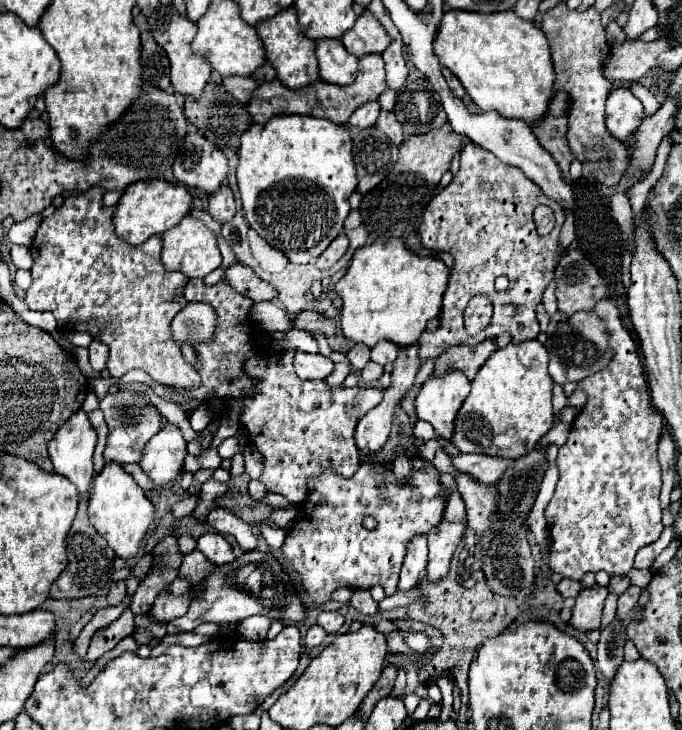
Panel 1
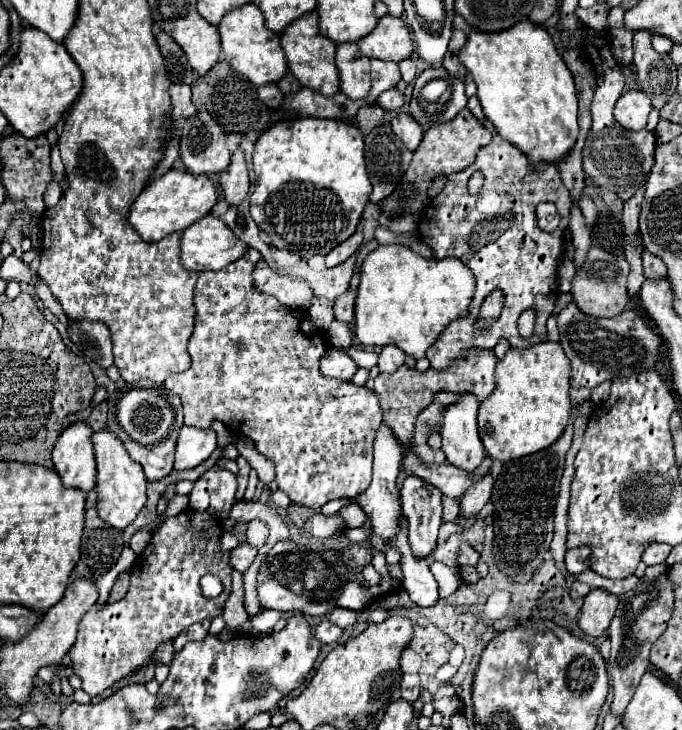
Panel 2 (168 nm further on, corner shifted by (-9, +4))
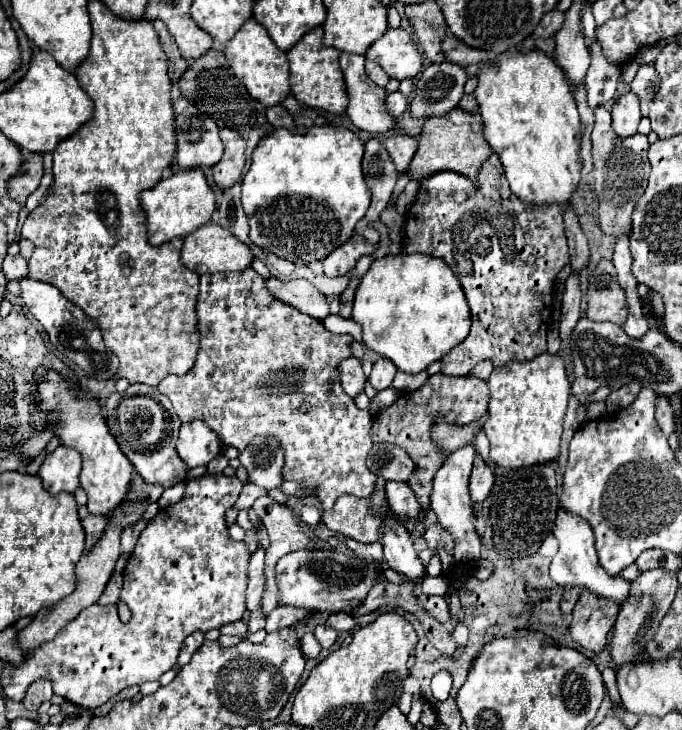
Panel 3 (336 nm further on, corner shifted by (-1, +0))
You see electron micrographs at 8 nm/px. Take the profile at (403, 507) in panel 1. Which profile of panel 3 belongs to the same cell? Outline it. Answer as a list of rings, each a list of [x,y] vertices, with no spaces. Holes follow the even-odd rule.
[[[424,577],[422,579],[422,591],[426,595],[446,595],[450,591],[450,585],[442,577]]]

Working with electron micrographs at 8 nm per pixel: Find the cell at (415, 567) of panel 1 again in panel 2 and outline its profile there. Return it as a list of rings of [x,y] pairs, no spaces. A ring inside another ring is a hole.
[[[406,477],[400,489],[402,513],[408,521],[408,543],[416,557],[428,557],[436,547],[442,519],[442,493],[428,483]]]

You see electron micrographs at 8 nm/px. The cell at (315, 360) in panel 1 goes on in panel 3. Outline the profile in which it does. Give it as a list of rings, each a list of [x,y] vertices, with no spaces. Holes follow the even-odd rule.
[[[348,357],[348,359],[340,361],[338,375],[340,375],[340,383],[342,383],[344,391],[350,397],[354,397],[356,393],[360,393],[364,389],[366,375],[362,373],[362,365],[360,365],[360,361],[356,357]]]

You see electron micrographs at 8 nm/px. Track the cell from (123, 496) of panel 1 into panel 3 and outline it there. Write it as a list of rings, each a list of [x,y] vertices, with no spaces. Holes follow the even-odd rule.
[[[40,369],[36,373],[36,381],[48,381],[40,383],[40,407],[44,411],[52,411],[52,417],[48,419],[48,425],[58,421],[56,435],[60,437],[62,445],[68,445],[76,449],[82,455],[82,475],[80,475],[80,487],[88,495],[88,511],[92,515],[110,515],[124,503],[124,497],[128,495],[130,481],[132,481],[132,463],[128,463],[126,455],[120,451],[116,439],[110,435],[106,421],[102,417],[100,405],[94,395],[80,391],[70,391],[64,377],[52,371]]]

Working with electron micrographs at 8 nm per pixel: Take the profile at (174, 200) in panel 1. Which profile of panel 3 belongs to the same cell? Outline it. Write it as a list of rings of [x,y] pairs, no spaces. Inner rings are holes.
[[[200,169],[178,171],[166,179],[160,179],[152,189],[140,193],[142,213],[146,217],[146,235],[152,245],[162,245],[174,237],[186,237],[196,231],[200,225],[208,223],[214,209],[216,197]]]

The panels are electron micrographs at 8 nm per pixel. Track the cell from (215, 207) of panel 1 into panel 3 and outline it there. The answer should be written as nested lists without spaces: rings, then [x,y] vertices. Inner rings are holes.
[[[222,129],[220,137],[222,137],[222,143],[224,143],[224,157],[218,165],[212,167],[212,175],[214,175],[218,189],[228,191],[230,187],[234,187],[238,183],[240,173],[244,169],[244,163],[246,163],[244,147],[246,147],[246,143],[232,129]]]

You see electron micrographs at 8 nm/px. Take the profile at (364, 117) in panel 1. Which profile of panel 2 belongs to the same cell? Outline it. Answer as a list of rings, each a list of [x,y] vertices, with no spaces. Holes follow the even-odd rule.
[[[388,89],[376,99],[376,105],[388,111],[400,111],[400,107],[404,105],[404,93],[400,93],[398,89]]]

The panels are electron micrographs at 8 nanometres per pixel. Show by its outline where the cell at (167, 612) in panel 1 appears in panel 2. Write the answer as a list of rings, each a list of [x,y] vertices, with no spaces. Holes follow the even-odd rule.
[[[186,509],[176,517],[164,519],[162,525],[154,531],[146,549],[138,555],[138,559],[134,561],[134,565],[130,569],[130,589],[126,593],[126,597],[120,599],[118,603],[94,605],[86,611],[86,615],[80,621],[76,643],[68,651],[68,657],[70,657],[74,675],[78,675],[82,679],[82,689],[90,697],[104,693],[116,681],[136,673],[138,669],[142,669],[150,663],[158,665],[158,661],[154,659],[156,649],[166,641],[174,641],[176,635],[180,635],[192,623],[198,623],[202,619],[214,619],[214,617],[222,615],[224,603],[228,601],[228,595],[232,591],[234,567],[230,565],[232,551],[222,549],[220,537],[222,537],[222,523],[210,513]],[[206,573],[212,573],[222,579],[224,591],[216,599],[208,599],[200,591],[200,577]]]

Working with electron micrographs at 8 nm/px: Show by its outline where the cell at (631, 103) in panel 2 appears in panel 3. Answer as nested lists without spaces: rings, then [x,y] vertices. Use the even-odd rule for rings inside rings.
[[[632,91],[614,101],[612,127],[614,127],[616,135],[620,135],[620,137],[634,135],[640,119],[642,119],[642,115],[640,115],[640,107],[638,107],[638,97]]]

